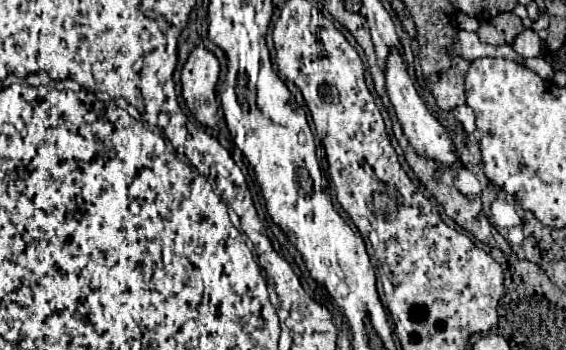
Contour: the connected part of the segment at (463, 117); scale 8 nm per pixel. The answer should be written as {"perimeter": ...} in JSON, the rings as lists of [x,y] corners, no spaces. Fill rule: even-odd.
{"perimeter":[[[464,104],[464,106],[458,106],[452,110],[454,118],[464,126],[466,132],[474,132],[476,130],[476,124],[474,124],[474,112]]]}

